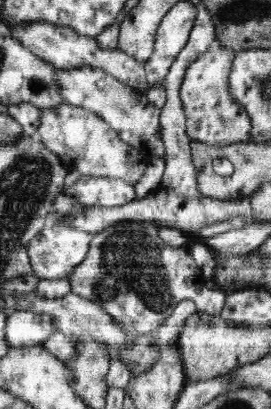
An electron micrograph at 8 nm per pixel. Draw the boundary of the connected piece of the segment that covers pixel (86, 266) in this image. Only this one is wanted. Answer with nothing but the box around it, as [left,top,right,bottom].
[66,221,226,337]

